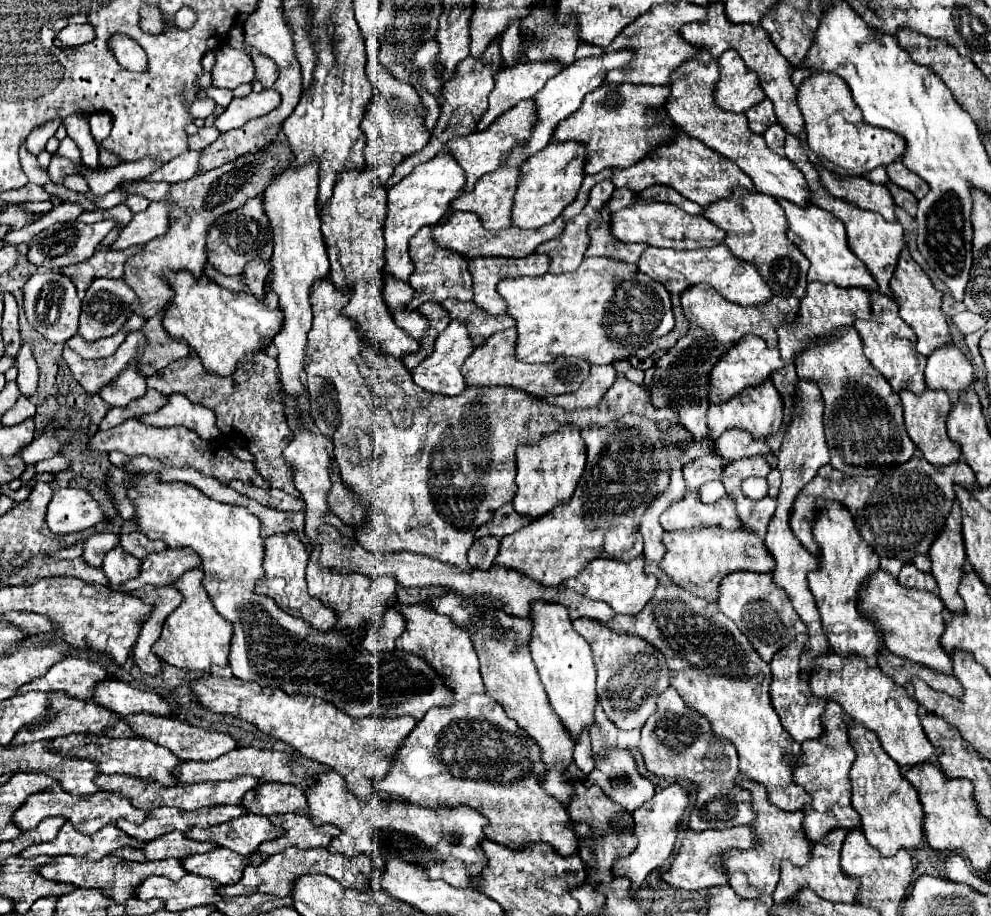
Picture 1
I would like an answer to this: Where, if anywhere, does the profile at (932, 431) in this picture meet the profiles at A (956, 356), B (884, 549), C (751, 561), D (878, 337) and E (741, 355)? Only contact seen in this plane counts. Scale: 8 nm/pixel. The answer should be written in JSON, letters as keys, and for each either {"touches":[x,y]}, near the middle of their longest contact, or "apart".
{"A":{"touches":[941,389]},"B":{"touches":[936,465]},"C":"apart","D":{"touches":[912,391]},"E":"apart"}

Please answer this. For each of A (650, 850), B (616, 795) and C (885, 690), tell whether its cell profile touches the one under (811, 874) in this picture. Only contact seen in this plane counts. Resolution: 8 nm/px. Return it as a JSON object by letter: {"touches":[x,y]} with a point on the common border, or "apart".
{"A":"apart","B":"apart","C":"apart"}

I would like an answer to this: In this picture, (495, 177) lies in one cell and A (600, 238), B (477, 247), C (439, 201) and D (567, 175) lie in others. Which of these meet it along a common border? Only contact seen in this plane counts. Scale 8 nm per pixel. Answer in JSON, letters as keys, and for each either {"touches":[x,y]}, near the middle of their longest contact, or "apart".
{"A":"apart","B":{"touches":[480,220]},"C":{"touches":[453,199]},"D":{"touches":[513,195]}}

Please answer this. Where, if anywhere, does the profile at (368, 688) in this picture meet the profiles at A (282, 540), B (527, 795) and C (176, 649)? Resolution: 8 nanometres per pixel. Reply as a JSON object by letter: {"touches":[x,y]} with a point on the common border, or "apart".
{"A":{"touches":[276,603]},"B":{"touches":[433,707]},"C":{"touches":[218,613]}}

